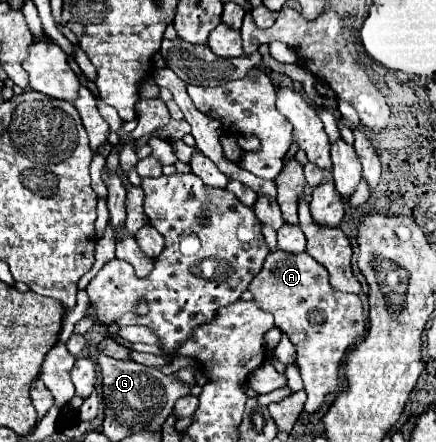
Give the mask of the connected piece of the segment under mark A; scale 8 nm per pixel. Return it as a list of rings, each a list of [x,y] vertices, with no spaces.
[[[279,249],[267,255],[261,273],[249,283],[249,291],[257,307],[269,311],[275,317],[275,325],[285,331],[295,345],[303,387],[307,391],[303,413],[315,413],[325,403],[327,395],[345,389],[345,381],[339,375],[341,361],[347,349],[357,339],[365,337],[367,318],[359,295],[331,289],[327,269],[307,253],[291,255]]]

